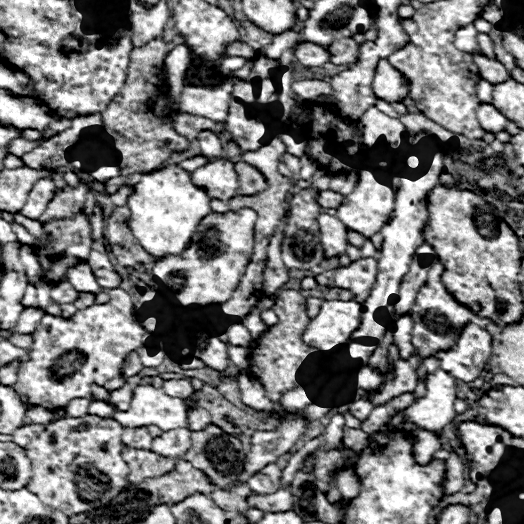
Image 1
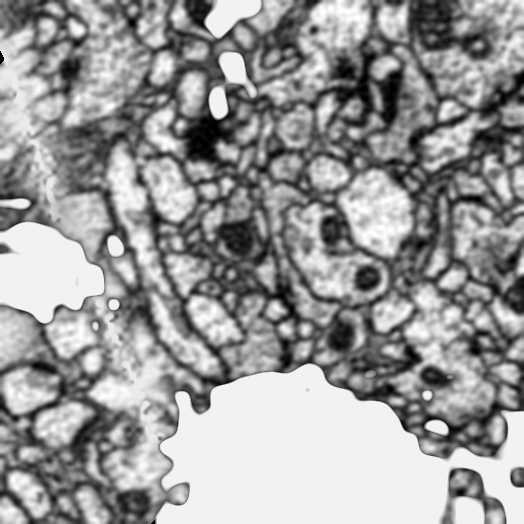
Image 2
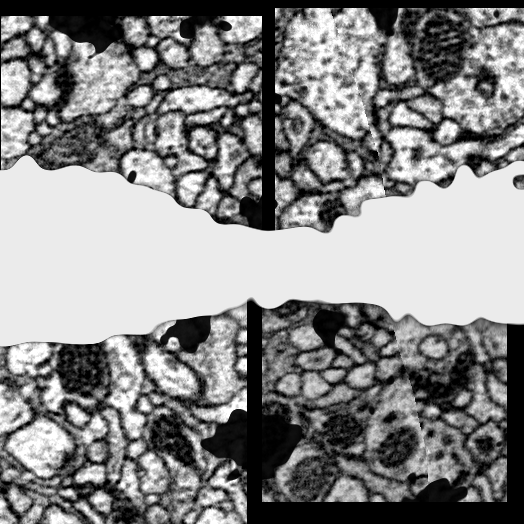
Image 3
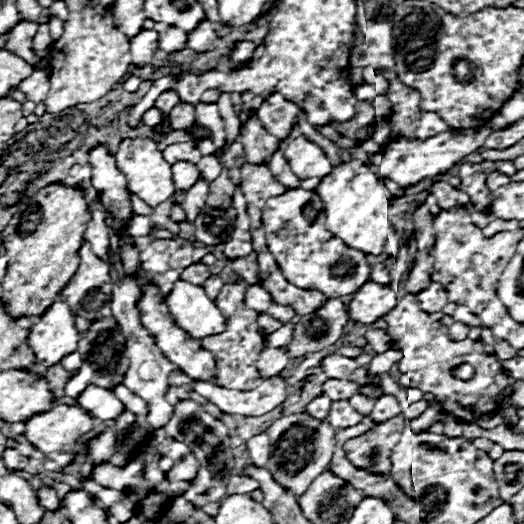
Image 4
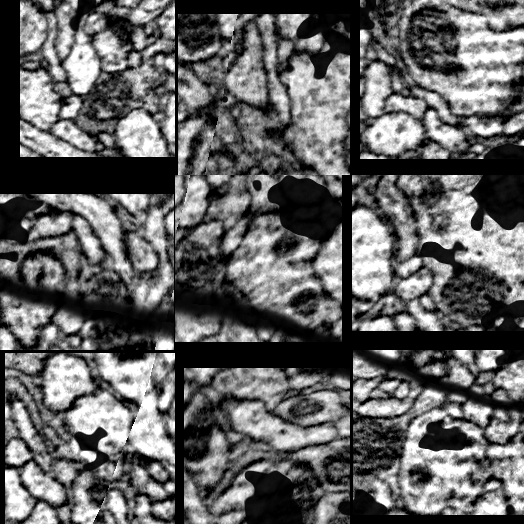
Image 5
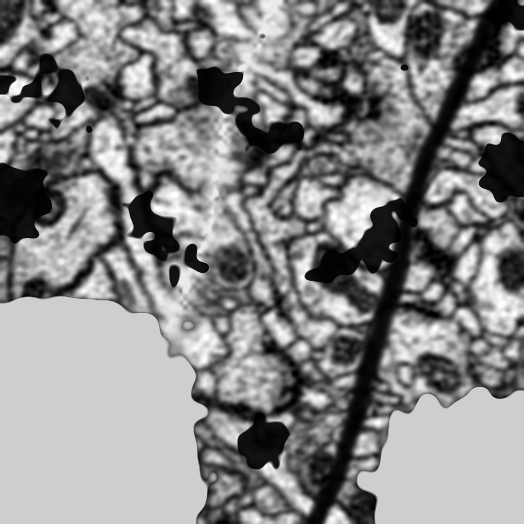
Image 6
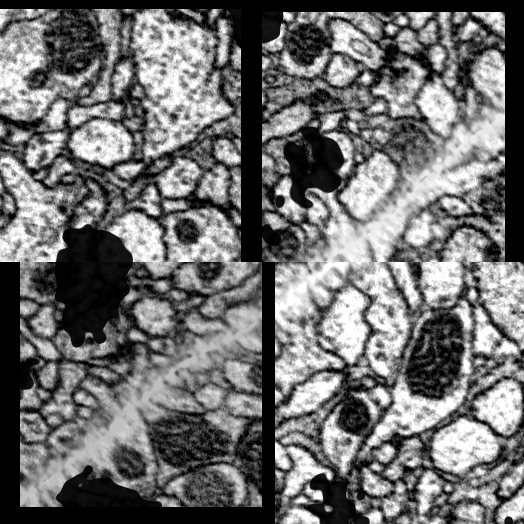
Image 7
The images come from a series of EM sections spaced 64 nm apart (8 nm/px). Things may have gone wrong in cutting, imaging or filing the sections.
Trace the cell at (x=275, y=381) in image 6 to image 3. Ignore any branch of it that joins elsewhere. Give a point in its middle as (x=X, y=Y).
(x=214, y=360)

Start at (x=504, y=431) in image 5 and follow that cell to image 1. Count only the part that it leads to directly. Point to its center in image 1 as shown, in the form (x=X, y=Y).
(x=7, y=465)

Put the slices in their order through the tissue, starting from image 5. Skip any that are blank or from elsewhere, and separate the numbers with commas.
5, 7, 3, 4, 2, 1, 6

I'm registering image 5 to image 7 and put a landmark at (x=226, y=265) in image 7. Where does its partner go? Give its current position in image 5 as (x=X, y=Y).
(x=291, y=304)

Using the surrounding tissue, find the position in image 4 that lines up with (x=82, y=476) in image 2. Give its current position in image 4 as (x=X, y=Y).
(x=69, y=481)

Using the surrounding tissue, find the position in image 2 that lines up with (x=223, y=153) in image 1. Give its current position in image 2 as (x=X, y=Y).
(x=319, y=149)

